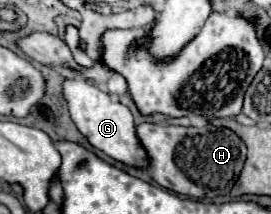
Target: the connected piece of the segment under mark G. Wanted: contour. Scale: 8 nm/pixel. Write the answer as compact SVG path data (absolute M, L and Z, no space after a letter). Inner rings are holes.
M73 73L73 77L65 79L63 93L69 103L69 113L71 113L73 123L95 149L103 151L111 159L117 159L119 163L125 163L129 167L137 167L137 169L149 167L149 155L137 137L137 127L135 127L133 115L125 105L121 105L119 101L113 101L113 97L109 93L97 89L91 81L85 81L77 73Z

